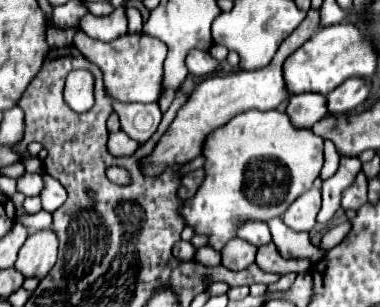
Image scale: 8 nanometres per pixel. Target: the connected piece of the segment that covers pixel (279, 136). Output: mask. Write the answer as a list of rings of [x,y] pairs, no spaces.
[[[246,110],[232,118],[232,122],[210,132],[202,144],[204,162],[204,180],[198,186],[192,198],[182,200],[178,212],[186,226],[192,226],[196,234],[208,236],[208,246],[222,250],[228,240],[238,236],[238,228],[244,222],[268,222],[270,218],[280,218],[288,206],[312,186],[322,168],[322,144],[320,136],[314,136],[310,130],[294,128],[284,112],[278,110]]]

